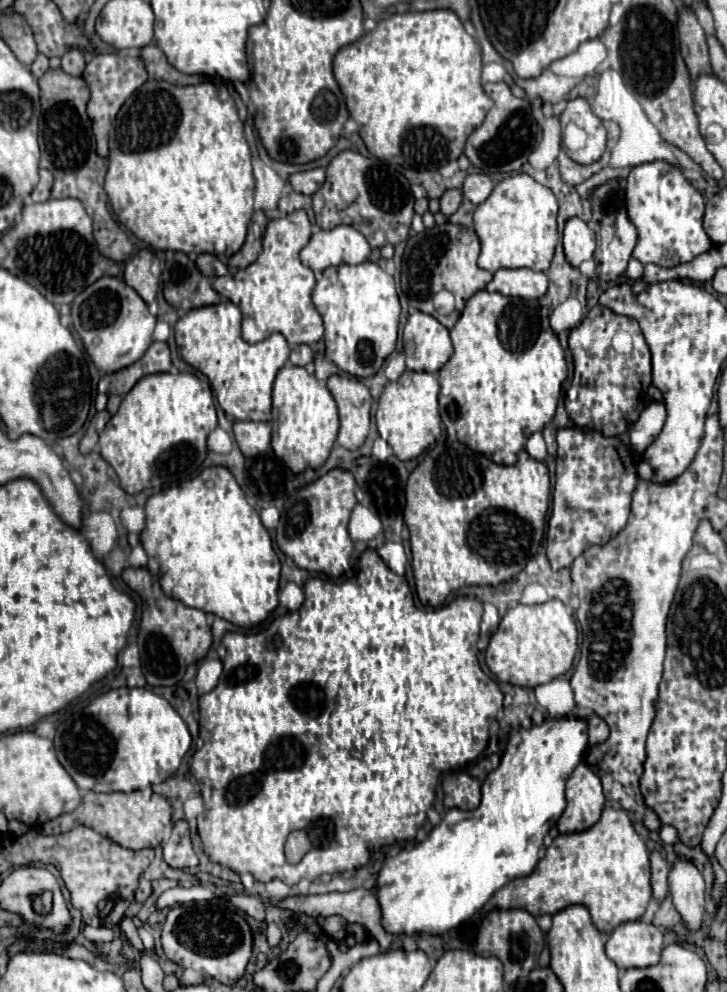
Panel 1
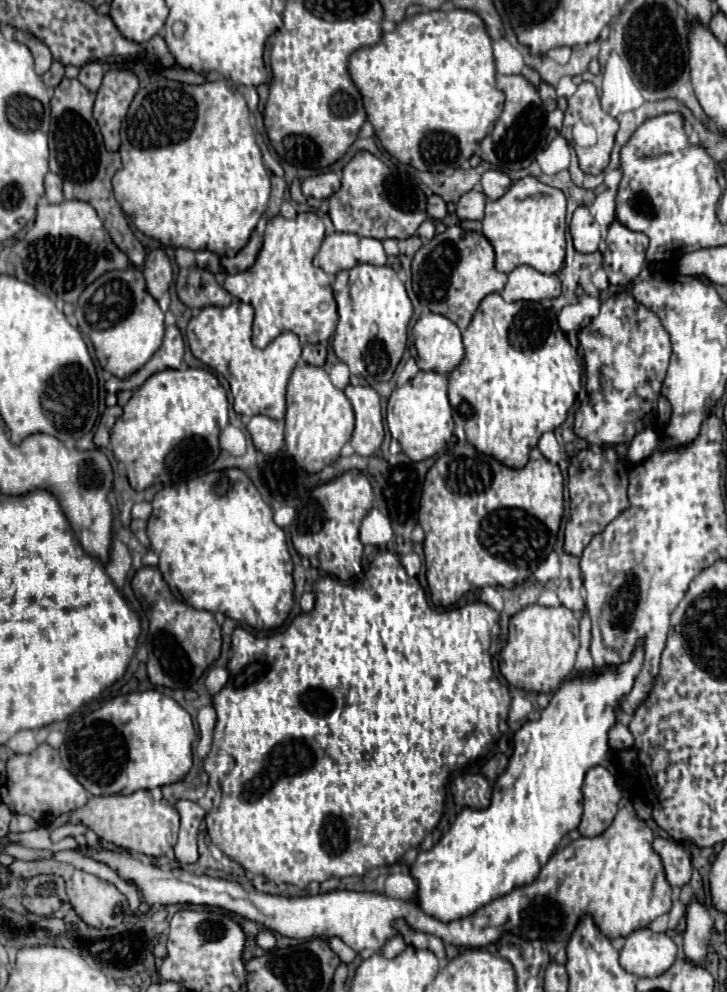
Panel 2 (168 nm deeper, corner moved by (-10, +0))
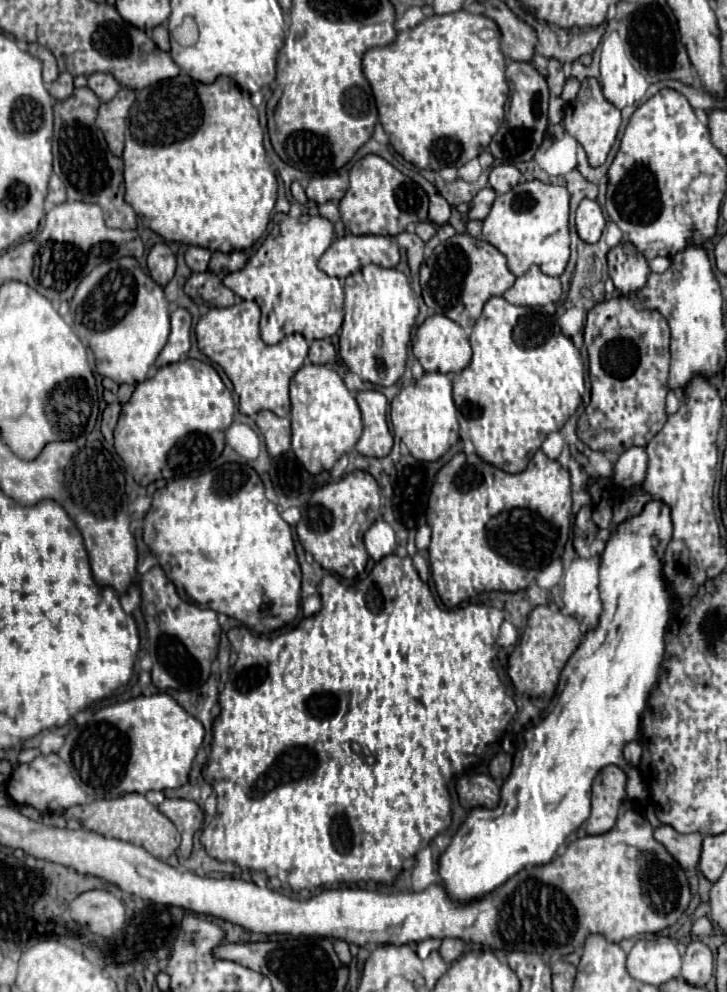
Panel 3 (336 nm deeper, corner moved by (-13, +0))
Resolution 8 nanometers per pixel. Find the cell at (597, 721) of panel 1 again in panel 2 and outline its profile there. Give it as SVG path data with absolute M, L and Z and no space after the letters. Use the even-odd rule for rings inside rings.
M616 722L610 732L608 732L608 744L614 748L614 750L620 750L620 748L630 748L634 744L632 740L632 734L628 730L626 724L622 722Z

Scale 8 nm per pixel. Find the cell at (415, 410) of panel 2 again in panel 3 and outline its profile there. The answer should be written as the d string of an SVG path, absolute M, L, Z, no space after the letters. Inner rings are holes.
M427 372L393 398L391 424L395 436L401 438L413 458L435 462L459 440L458 412L451 396L451 380L441 372Z

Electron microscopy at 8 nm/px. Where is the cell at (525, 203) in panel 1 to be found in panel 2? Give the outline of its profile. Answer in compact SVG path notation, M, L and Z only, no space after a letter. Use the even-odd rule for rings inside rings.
M524 176L502 198L486 202L482 226L482 234L496 252L496 270L508 274L522 264L542 274L556 274L560 270L566 254L566 198L562 190L546 186L534 176Z

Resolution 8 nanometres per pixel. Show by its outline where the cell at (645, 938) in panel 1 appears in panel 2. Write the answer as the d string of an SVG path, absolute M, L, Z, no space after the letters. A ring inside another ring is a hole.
M650 928L634 930L630 936L626 936L626 944L620 950L620 964L632 972L634 976L660 976L660 972L666 972L676 960L676 944L666 934L656 934Z

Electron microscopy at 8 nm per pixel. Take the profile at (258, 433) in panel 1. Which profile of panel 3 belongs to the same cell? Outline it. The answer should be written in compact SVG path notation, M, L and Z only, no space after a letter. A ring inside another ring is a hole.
M269 410L259 412L257 426L265 436L267 452L271 456L281 456L291 448L291 422L289 418L279 418Z

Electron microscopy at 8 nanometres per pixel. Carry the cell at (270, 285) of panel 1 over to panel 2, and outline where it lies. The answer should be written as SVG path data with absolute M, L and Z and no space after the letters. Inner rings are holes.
M304 212L304 224L274 216L264 232L264 244L256 264L248 272L226 276L224 288L254 306L254 346L268 346L280 332L294 332L302 344L326 342L336 330L338 314L332 298L330 276L312 266L312 258L324 240L324 224L314 212Z

